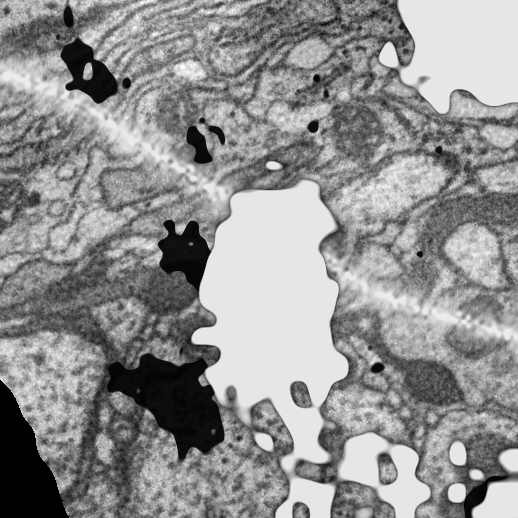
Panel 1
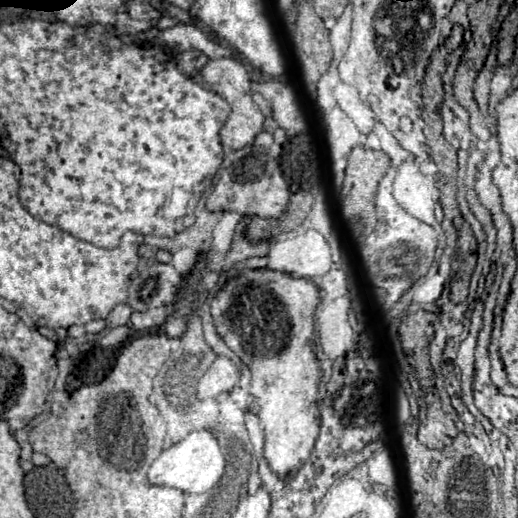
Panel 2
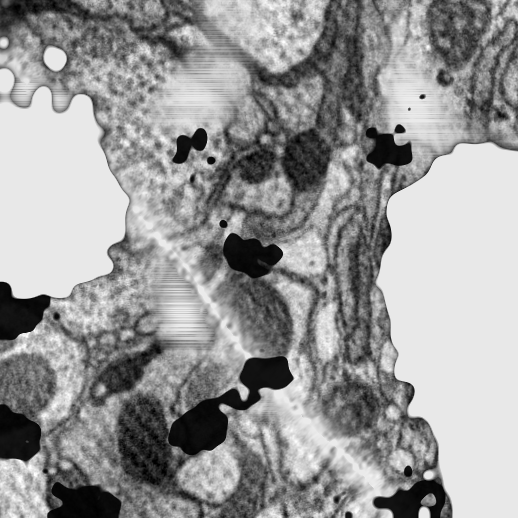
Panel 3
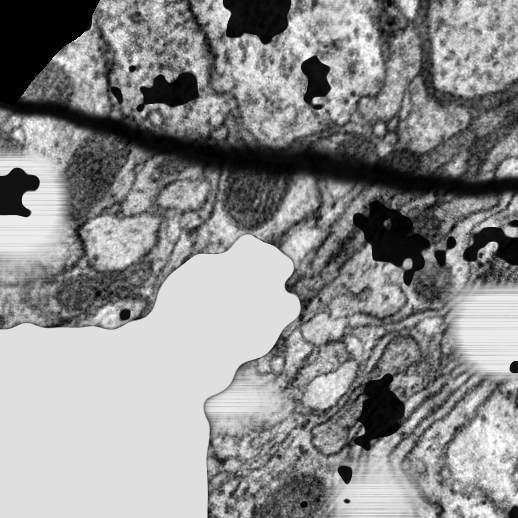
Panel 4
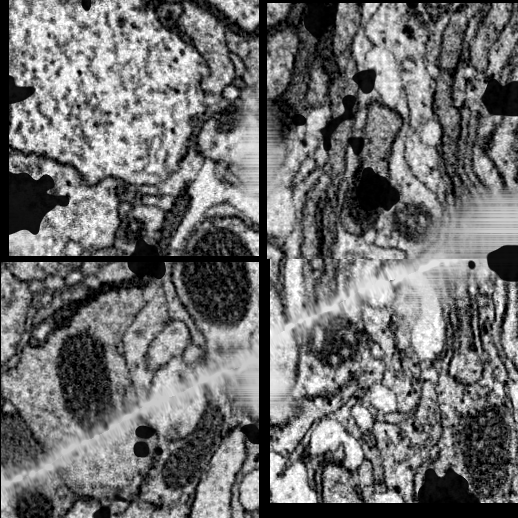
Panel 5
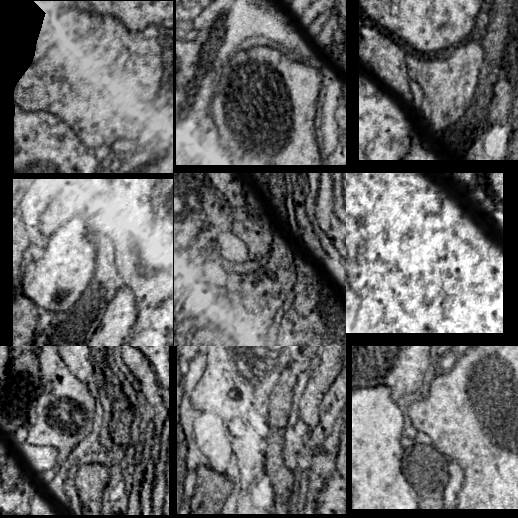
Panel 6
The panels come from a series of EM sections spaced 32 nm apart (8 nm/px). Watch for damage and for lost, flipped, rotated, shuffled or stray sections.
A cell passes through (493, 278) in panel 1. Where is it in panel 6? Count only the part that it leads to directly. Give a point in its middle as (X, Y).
(57, 282)

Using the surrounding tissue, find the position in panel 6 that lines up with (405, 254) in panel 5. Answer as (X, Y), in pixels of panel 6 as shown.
(59, 449)

